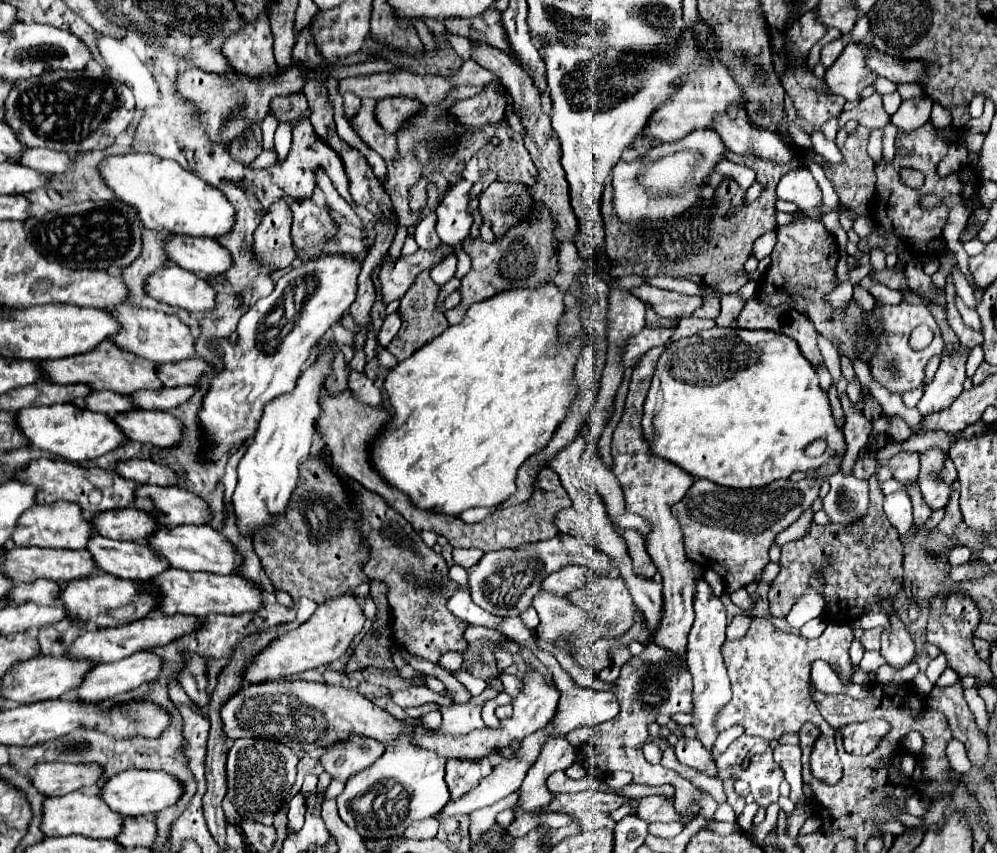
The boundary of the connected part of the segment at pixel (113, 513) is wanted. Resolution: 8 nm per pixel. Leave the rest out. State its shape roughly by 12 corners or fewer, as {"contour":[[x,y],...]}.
{"contour":[[106,510],[92,518],[106,538],[142,542],[160,526],[142,510]]}

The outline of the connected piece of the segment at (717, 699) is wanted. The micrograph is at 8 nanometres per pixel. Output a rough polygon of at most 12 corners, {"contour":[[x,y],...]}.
{"contour":[[700,578],[688,636],[694,722],[708,750],[730,700],[726,610]]}

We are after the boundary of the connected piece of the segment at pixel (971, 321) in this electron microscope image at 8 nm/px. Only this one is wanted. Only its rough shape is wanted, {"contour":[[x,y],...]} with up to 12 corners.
{"contour":[[960,296],[956,308],[966,326],[980,330],[978,312],[968,308]]}

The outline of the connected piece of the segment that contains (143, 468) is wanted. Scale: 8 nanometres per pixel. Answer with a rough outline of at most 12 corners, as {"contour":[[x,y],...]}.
{"contour":[[124,460],[116,472],[138,484],[174,486],[178,476],[154,460]]}

